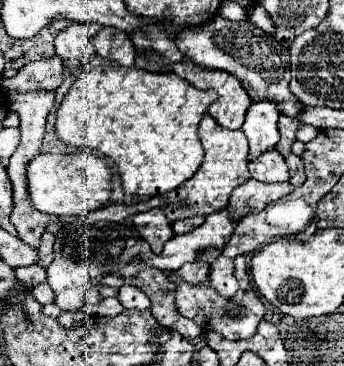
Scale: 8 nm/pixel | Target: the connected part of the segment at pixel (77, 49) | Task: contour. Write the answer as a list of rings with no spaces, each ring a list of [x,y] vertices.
[[[73,22],[67,30],[55,36],[55,52],[59,58],[89,58],[95,54],[93,50],[93,36],[103,26],[97,22],[91,24],[77,24]]]

